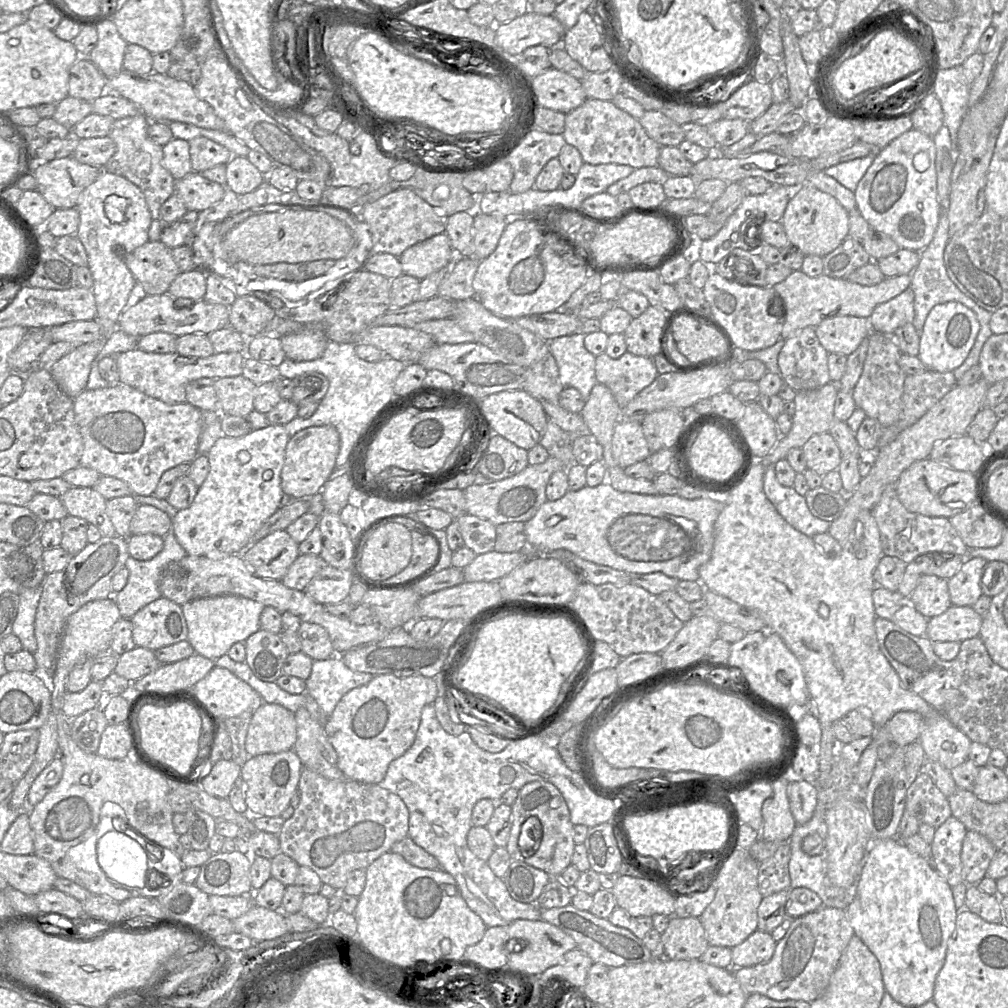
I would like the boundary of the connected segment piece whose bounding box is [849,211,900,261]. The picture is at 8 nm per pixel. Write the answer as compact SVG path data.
M849 211L849 236L863 246L872 261L878 261L900 249L887 234L875 230L858 211Z

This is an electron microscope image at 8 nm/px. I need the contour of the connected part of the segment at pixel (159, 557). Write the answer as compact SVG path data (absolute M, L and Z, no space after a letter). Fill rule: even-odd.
M172 528L163 536L162 550L149 560L137 560L129 557L125 567L129 571L125 587L115 593L113 598L118 606L121 618L130 619L147 604L159 599L161 574L165 567L187 555L177 541Z

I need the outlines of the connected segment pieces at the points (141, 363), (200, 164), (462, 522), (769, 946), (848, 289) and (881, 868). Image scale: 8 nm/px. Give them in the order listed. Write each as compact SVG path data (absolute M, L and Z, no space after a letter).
M135 348L115 356L119 382L131 386L166 404L186 402L186 385L201 378L224 378L242 375L246 353L214 353L208 357L187 357L174 353L150 353Z
M200 136L188 142L193 172L202 173L217 165L226 165L234 156L229 149L207 137Z
M468 513L462 514L455 521L466 547L472 549L477 555L494 550L496 525L492 522Z
M759 929L754 931L741 944L732 948L731 969L767 963L773 957L776 945L771 933Z
M801 269L792 271L782 282L773 286L782 298L786 317L782 326L781 339L786 339L805 327L816 327L821 321L833 316L855 316L869 318L876 306L885 303L904 292L911 283L911 274L886 277L878 284L865 286L846 278L827 275L810 277Z
M896 837L871 840L867 860L855 884L855 897L846 912L855 935L878 959L887 993L907 1007L917 1007L932 1001L935 979L943 966L948 940L954 933L957 917L952 887L932 863L909 851Z

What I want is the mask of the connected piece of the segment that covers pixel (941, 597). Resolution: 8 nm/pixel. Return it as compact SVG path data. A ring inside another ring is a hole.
M935 575L921 576L908 602L928 619L941 615L952 606L948 580Z

